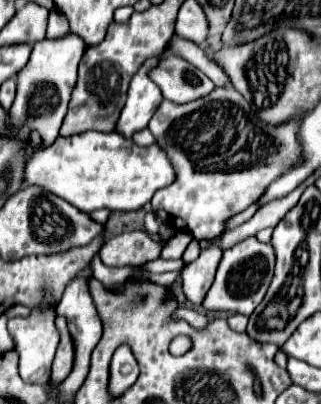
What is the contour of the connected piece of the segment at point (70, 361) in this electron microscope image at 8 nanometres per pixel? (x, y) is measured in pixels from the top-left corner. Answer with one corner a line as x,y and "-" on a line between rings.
58,317
56,319
56,327
58,327
62,339
60,339
54,363
52,363
52,383
64,381
70,375
72,367
74,367
74,347
72,347
72,337
70,337
66,319

